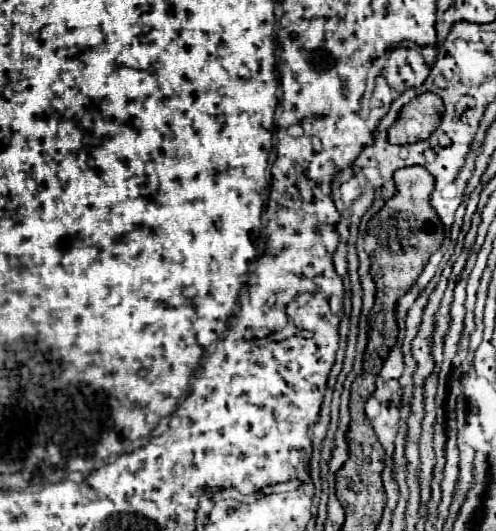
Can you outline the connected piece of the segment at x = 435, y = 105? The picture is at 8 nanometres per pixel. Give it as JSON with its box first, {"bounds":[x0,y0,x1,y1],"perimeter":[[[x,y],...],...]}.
{"bounds":[388,93,444,145],"perimeter":[[[424,93],[412,99],[400,113],[400,119],[390,127],[388,141],[396,145],[428,139],[436,130],[444,113],[444,103],[436,93]]]}

